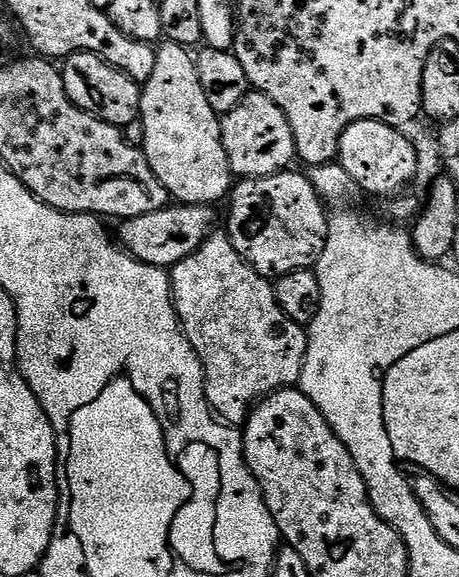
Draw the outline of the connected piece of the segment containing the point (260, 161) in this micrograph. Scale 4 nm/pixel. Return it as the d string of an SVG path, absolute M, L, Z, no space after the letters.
M248 92L247 97L241 99L237 107L233 107L233 111L222 114L219 126L223 136L225 155L229 159L229 167L236 178L268 177L274 173L282 173L290 166L287 164L291 160L293 162L296 160L295 140L293 131L289 127L289 119L285 111L281 111L281 107L277 107L277 103L273 103L273 99L269 99L263 93Z

